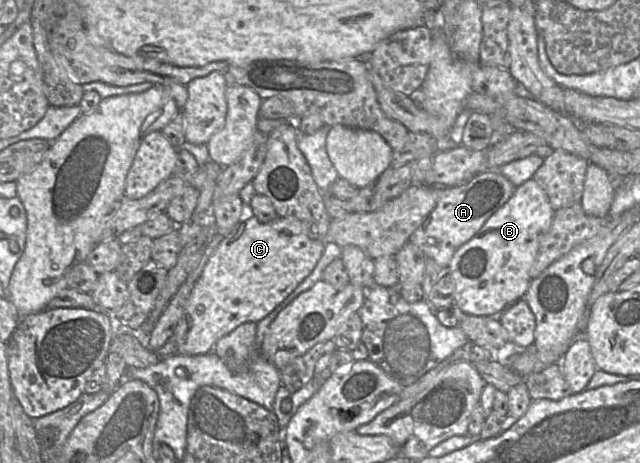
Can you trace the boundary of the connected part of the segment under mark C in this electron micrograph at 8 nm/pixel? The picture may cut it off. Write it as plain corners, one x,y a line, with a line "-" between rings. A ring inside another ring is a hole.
254,215
240,221
234,226
227,235
224,236
223,240
218,244
216,249
209,257
203,272
199,279
195,282
191,293
188,297
183,313
178,320
178,323
174,330
174,341
177,347
177,353
182,355
202,355
213,351
213,348
217,341
223,336
232,332
239,325
246,322
258,323
272,313
279,305
281,305
286,298
297,288
297,286
311,274
321,258
324,251
325,242
312,239
307,234
307,228
303,223
294,217
278,217
270,223
261,223

